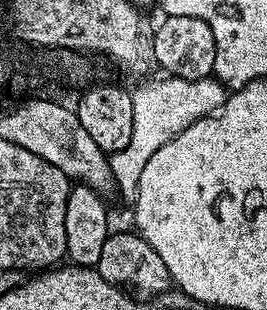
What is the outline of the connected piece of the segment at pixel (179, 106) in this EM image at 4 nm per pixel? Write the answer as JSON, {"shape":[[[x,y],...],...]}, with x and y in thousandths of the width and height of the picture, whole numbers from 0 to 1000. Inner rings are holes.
{"shape":[[[625,245],[607,252],[610,258],[566,255],[539,255],[509,268],[521,271],[509,284],[487,287],[498,316],[498,435],[483,442],[483,471],[468,471],[468,484],[438,484],[408,503],[423,606],[434,606],[476,652],[502,648],[528,561],[558,510],[573,510],[573,497],[588,497],[588,484],[603,484],[618,458],[663,445],[678,419],[723,406],[723,394],[753,381],[794,374],[858,306],[831,265],[790,245],[734,258],[659,245]]]}

